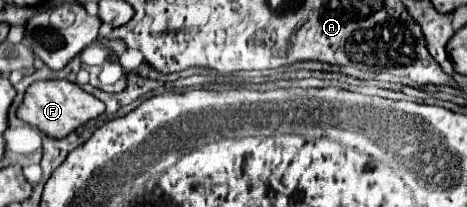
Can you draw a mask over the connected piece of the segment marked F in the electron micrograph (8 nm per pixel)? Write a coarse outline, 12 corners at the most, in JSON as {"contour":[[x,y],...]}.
{"contour":[[69,80],[27,88],[17,118],[63,138],[105,112]]}

